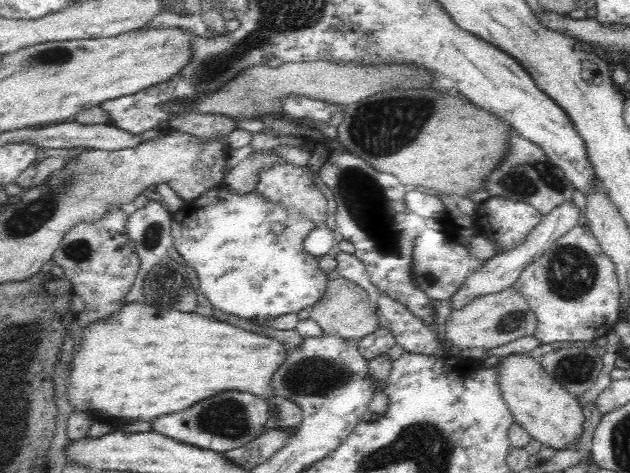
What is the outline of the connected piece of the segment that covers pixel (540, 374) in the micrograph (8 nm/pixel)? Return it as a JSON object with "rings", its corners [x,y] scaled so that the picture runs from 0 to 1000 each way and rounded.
{"rings":[[[819,746],[794,759],[787,772],[787,803],[797,844],[817,892],[863,943],[905,949],[924,922],[927,882],[916,839],[895,822],[860,776],[856,757]]]}

